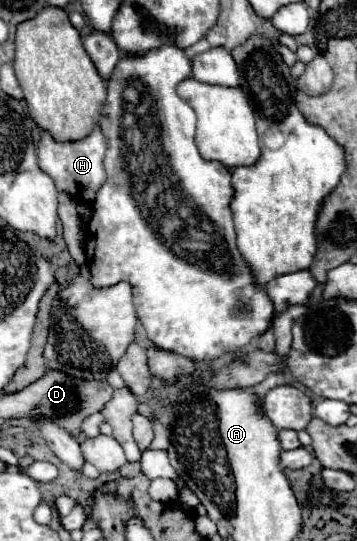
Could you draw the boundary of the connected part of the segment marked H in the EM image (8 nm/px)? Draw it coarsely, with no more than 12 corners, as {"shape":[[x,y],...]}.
{"shape":[[99,125],[85,139],[43,131],[39,165],[59,191],[91,205],[107,179]]}

